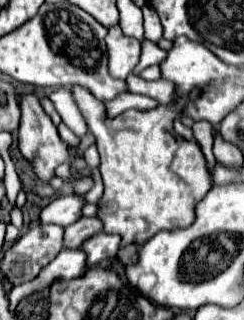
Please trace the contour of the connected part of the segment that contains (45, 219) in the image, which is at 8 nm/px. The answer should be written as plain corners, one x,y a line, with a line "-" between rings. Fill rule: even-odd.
79,195
57,197
41,211
41,223
53,223
53,225
67,227
81,217
83,205
85,205
85,199

